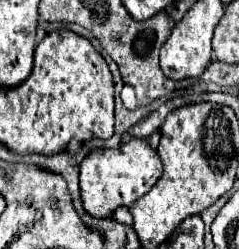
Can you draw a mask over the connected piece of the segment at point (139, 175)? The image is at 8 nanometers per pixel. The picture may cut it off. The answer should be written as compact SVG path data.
M131 137L115 149L91 151L81 161L81 197L83 207L93 217L111 217L119 205L131 205L135 199L145 195L161 177L161 159L147 139Z

